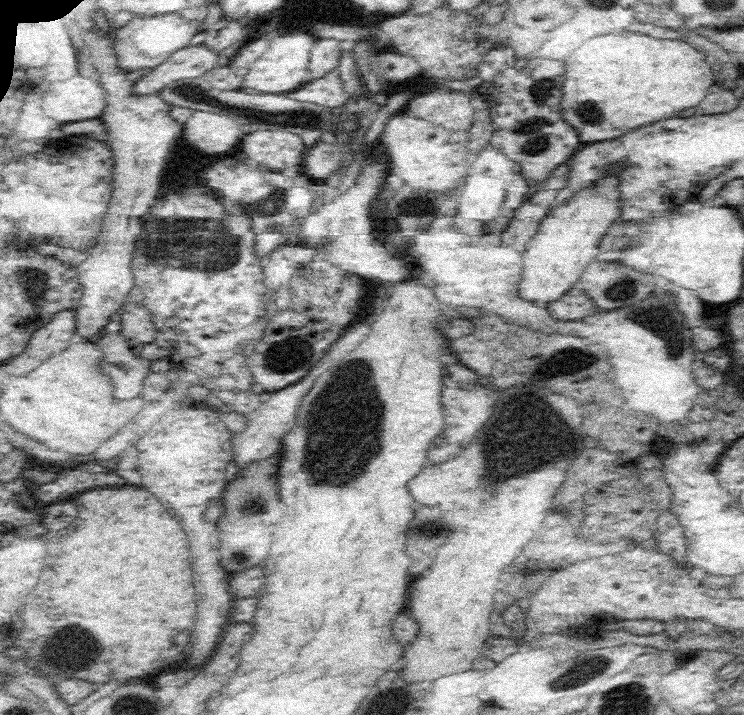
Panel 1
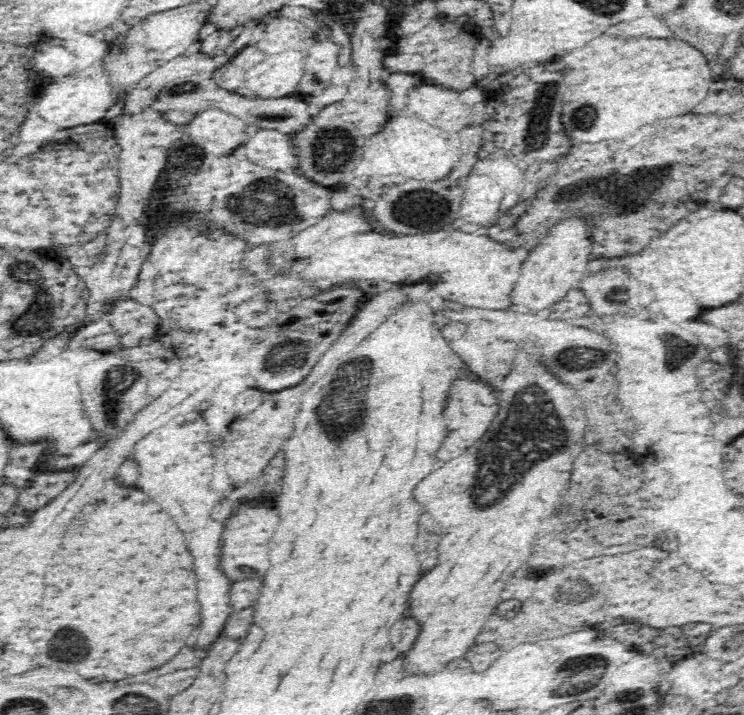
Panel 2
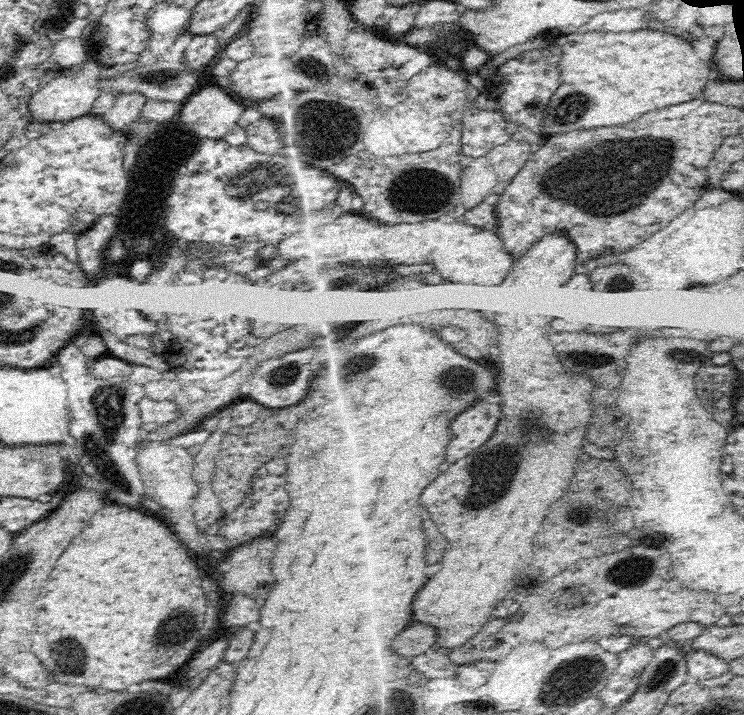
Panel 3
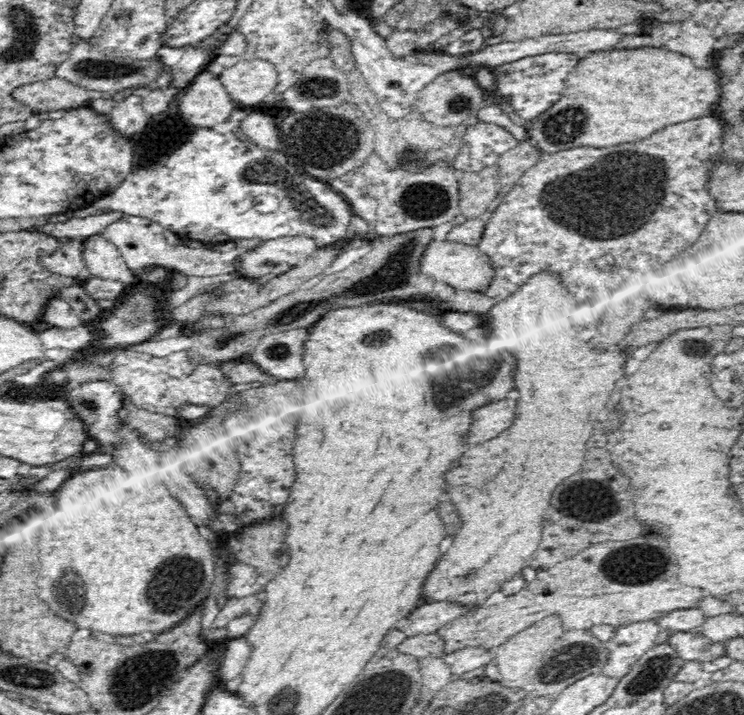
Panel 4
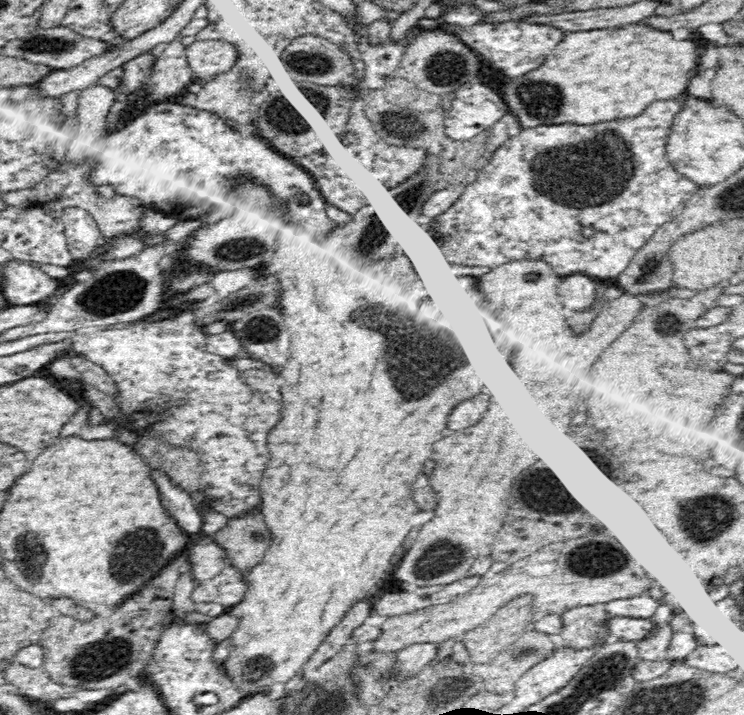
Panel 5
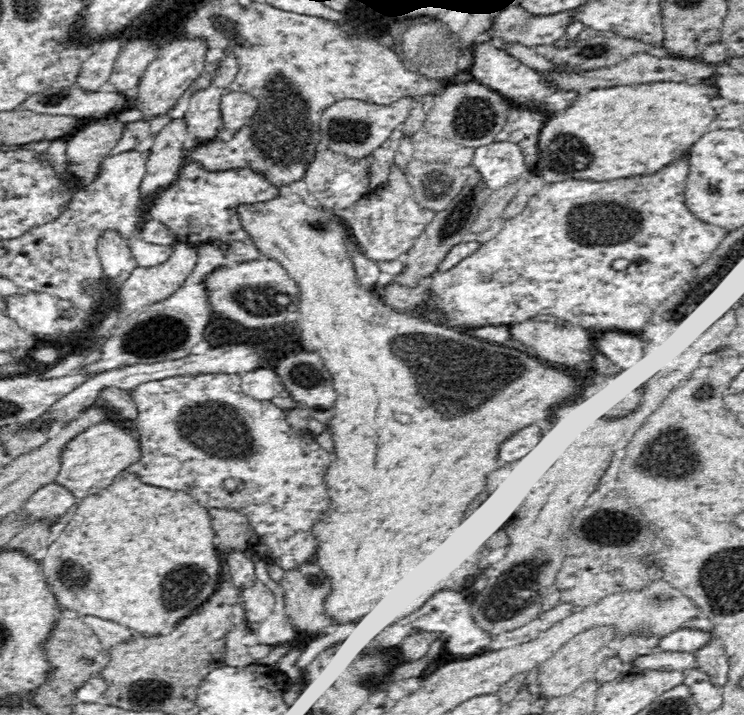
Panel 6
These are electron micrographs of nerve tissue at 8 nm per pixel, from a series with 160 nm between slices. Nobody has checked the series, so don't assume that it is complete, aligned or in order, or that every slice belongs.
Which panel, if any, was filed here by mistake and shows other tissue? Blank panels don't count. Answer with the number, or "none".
none

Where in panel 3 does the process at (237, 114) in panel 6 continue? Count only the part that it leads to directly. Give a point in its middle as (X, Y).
(260, 78)

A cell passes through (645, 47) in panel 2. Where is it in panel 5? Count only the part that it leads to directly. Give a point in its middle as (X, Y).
(593, 77)

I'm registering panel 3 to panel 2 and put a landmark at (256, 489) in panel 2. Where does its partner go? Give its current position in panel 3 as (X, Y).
(256, 506)

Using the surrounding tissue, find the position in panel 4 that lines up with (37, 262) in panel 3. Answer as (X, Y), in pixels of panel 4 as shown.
(41, 246)

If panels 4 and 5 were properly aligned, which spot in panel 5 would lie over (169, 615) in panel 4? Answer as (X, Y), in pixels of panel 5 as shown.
(134, 601)

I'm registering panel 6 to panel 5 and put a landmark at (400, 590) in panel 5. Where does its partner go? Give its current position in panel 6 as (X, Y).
(466, 640)

